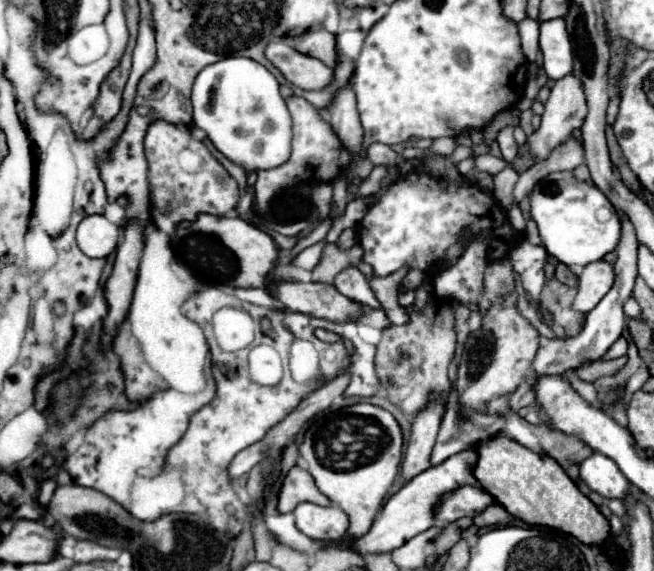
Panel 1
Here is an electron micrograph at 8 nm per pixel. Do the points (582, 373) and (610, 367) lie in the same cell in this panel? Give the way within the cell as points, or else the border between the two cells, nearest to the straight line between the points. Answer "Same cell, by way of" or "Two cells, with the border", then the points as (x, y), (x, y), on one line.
Same cell, by way of (596, 369)

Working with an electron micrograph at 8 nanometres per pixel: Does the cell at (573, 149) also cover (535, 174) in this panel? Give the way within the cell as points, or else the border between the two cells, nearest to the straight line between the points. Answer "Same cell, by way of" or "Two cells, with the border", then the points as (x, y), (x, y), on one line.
Same cell, by way of (555, 161)

